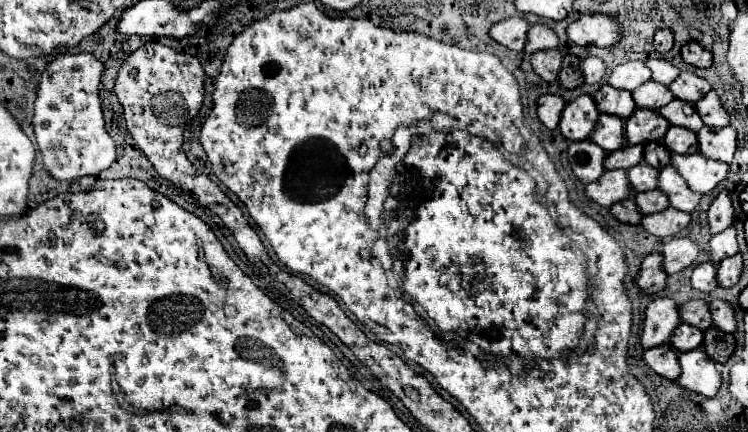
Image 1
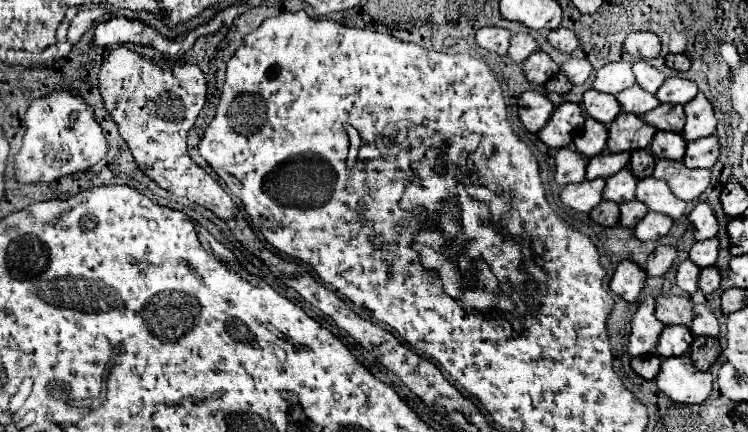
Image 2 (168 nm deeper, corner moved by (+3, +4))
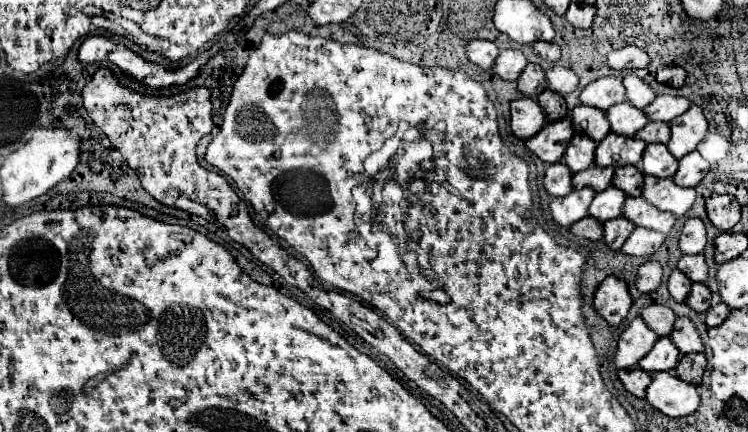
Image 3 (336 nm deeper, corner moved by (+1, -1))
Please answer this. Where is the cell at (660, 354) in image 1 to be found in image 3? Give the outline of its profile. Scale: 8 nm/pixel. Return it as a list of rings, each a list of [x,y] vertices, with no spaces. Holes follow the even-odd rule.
[[[640,367],[620,369],[620,371],[618,371],[618,377],[620,377],[620,381],[624,383],[624,387],[626,387],[632,395],[636,395],[636,397],[644,397],[644,393],[646,393],[650,381],[652,381],[652,377],[650,377],[644,369],[640,369]]]

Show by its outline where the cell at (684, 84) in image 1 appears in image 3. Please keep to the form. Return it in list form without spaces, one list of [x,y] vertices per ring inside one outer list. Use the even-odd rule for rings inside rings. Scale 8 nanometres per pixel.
[[[658,95],[644,109],[644,113],[648,115],[650,121],[668,121],[670,123],[672,119],[682,115],[690,105],[692,105],[692,101],[682,95]]]

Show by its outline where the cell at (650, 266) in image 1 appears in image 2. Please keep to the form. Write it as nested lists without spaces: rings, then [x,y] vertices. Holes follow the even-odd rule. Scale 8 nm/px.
[[[624,260],[616,266],[616,272],[610,280],[610,290],[622,296],[626,302],[636,302],[644,288],[644,280],[646,272],[638,264]]]

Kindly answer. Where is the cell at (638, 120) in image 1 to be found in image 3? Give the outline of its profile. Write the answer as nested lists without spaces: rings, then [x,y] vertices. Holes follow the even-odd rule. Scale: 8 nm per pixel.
[[[608,133],[596,149],[596,165],[600,167],[622,167],[622,165],[638,165],[642,159],[646,143],[636,141],[634,137],[620,137],[616,133]]]

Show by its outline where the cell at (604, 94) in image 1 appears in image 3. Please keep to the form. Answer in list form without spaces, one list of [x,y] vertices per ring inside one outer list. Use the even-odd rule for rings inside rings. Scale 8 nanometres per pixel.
[[[578,105],[572,111],[572,125],[578,133],[588,133],[588,137],[592,137],[596,143],[600,143],[600,139],[604,139],[610,129],[608,129],[608,119],[604,117],[606,111],[602,109],[592,109],[590,105]]]

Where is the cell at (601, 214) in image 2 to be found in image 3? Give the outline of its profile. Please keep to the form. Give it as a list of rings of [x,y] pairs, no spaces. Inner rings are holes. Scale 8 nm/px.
[[[584,217],[584,219],[580,219],[578,223],[574,223],[574,225],[570,227],[570,231],[572,231],[574,235],[580,235],[580,237],[586,237],[586,239],[592,239],[592,241],[602,239],[602,235],[604,235],[602,223],[596,221],[594,217]]]

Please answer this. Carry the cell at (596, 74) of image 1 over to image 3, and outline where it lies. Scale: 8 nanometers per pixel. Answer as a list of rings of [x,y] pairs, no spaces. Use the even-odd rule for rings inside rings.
[[[554,65],[552,69],[546,71],[546,79],[548,79],[548,87],[560,95],[568,95],[572,91],[576,91],[580,79],[574,71],[564,69],[560,65]]]

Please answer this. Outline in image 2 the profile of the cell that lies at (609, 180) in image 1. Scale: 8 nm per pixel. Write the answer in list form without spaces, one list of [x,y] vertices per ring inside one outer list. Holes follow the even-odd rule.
[[[584,180],[580,184],[564,186],[560,192],[560,200],[564,206],[576,212],[590,212],[596,204],[602,202],[604,180]]]

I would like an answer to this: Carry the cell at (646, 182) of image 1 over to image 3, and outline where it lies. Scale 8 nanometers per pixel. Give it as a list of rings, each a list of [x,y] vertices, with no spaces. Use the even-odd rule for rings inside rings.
[[[610,185],[608,189],[596,193],[592,205],[590,205],[590,215],[596,217],[598,221],[610,221],[620,217],[620,209],[624,205],[624,193],[620,193],[620,189],[616,189],[614,185]]]

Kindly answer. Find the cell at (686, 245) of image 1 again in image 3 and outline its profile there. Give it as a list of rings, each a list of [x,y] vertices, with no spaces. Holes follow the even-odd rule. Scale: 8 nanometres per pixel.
[[[646,261],[638,267],[638,275],[636,275],[636,287],[642,293],[652,293],[660,287],[662,283],[662,267],[658,261]]]

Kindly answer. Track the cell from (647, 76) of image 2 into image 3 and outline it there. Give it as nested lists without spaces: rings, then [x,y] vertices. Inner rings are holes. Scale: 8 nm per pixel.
[[[626,75],[624,77],[624,85],[626,85],[626,97],[628,97],[628,101],[632,105],[636,105],[638,109],[648,107],[654,101],[654,97],[656,97],[654,89],[650,85],[646,85],[646,81],[640,79],[638,75]]]

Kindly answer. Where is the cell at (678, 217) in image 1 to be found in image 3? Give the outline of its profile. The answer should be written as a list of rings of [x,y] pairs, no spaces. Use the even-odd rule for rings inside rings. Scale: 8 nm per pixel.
[[[636,227],[632,231],[632,235],[626,239],[626,243],[622,245],[622,253],[636,255],[636,257],[648,257],[648,255],[658,251],[658,247],[664,243],[664,239],[666,239],[664,233]]]

